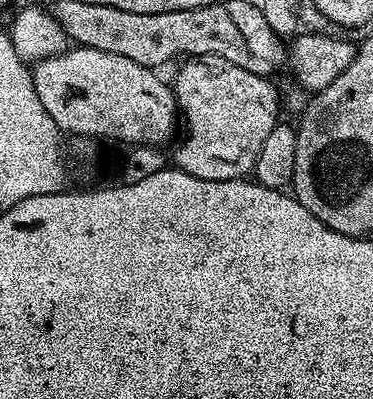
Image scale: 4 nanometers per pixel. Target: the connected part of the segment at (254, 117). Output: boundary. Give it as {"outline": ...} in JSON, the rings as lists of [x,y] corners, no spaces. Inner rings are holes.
{"outline":[[[200,54],[190,56],[181,63],[178,75],[172,78],[174,99],[178,101],[181,121],[186,126],[182,143],[174,150],[173,165],[200,180],[232,182],[242,180],[253,171],[256,156],[260,156],[260,144],[264,144],[268,132],[279,125],[278,92],[269,77],[253,74],[220,56]]]}

